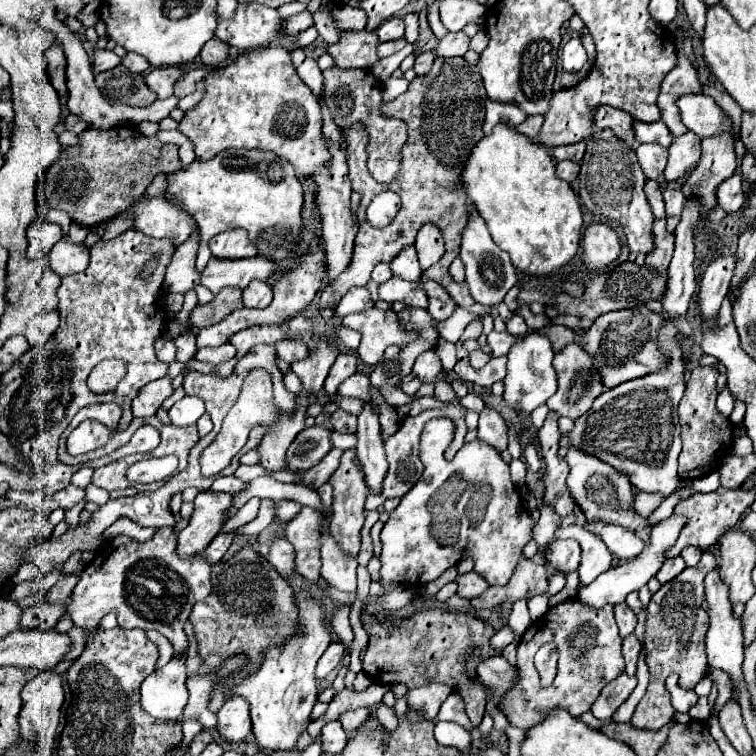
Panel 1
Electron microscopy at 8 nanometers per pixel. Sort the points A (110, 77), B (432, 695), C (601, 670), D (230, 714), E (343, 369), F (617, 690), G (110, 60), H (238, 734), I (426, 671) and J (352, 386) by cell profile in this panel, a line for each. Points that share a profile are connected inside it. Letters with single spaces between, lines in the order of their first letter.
A
B
C
D H
E
F
G
I
J

